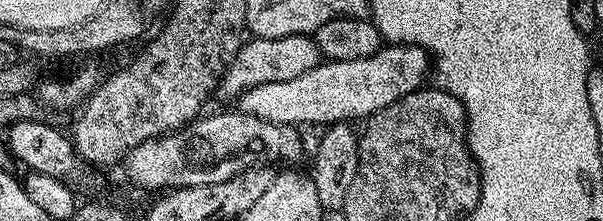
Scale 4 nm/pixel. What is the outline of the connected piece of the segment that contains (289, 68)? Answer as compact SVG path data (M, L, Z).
M257 36L255 38L248 38L241 43L238 54L234 58L234 62L230 62L230 66L226 70L226 74L220 79L218 85L219 95L232 96L232 98L239 98L246 90L254 90L254 86L266 86L266 82L290 82L290 78L298 78L298 74L306 74L306 70L314 70L316 64L321 63L322 57L318 46L316 45L315 39L312 36L287 36L286 38L262 38Z

